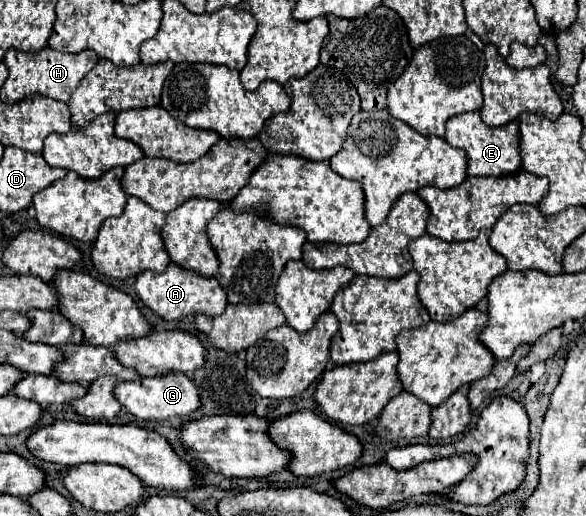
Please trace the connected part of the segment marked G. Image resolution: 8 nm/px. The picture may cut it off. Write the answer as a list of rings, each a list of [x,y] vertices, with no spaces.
[[[167,373],[161,377],[143,377],[139,381],[121,381],[115,387],[115,397],[119,403],[139,419],[169,419],[169,417],[183,417],[201,407],[201,393],[193,379],[183,373]]]

